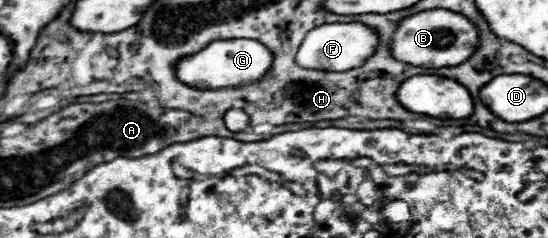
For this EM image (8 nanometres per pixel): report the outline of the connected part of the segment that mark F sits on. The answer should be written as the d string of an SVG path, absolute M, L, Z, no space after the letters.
M361 22L323 24L319 28L313 28L305 36L297 52L297 64L303 68L315 68L325 72L347 72L363 66L377 52L377 46L379 46L379 34Z

